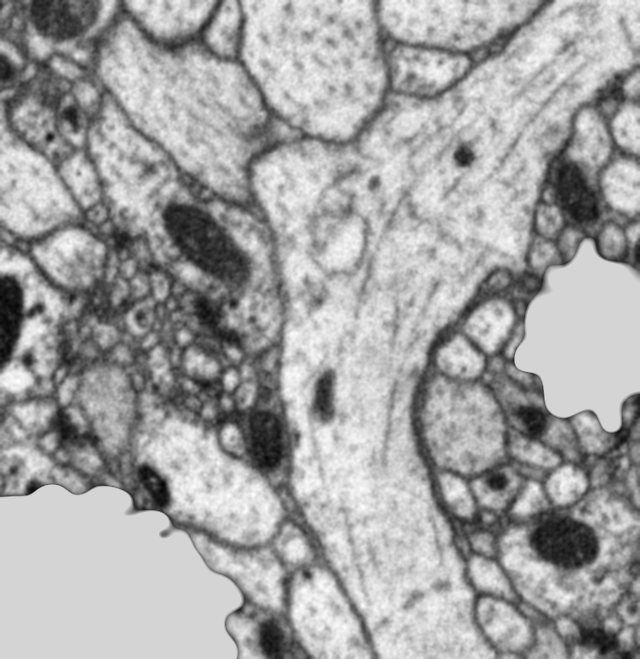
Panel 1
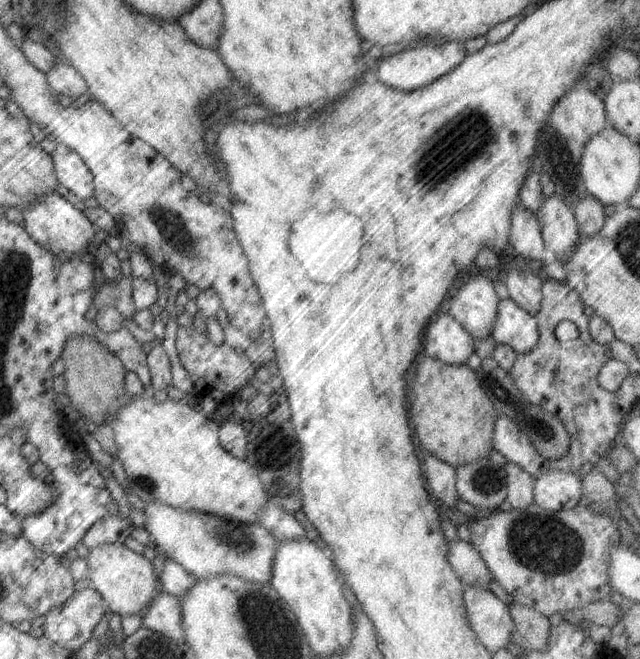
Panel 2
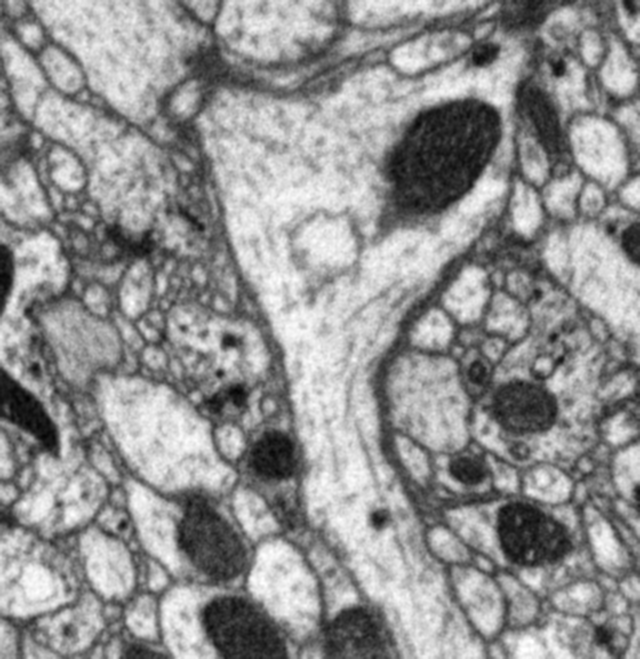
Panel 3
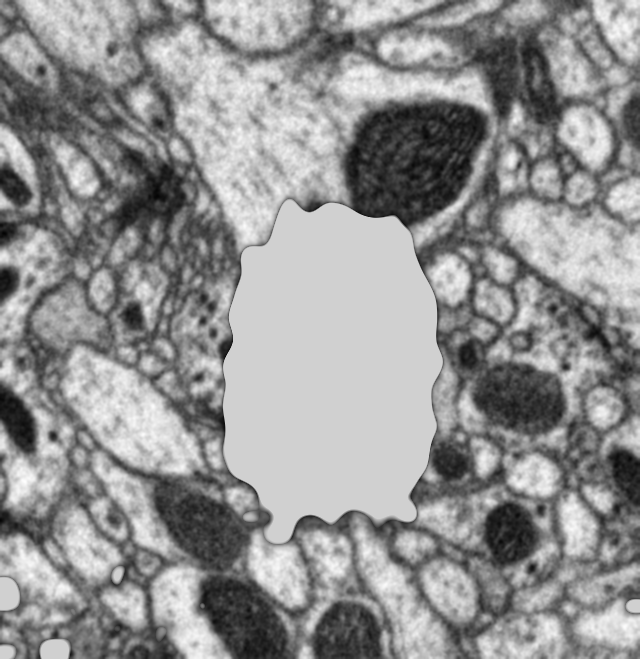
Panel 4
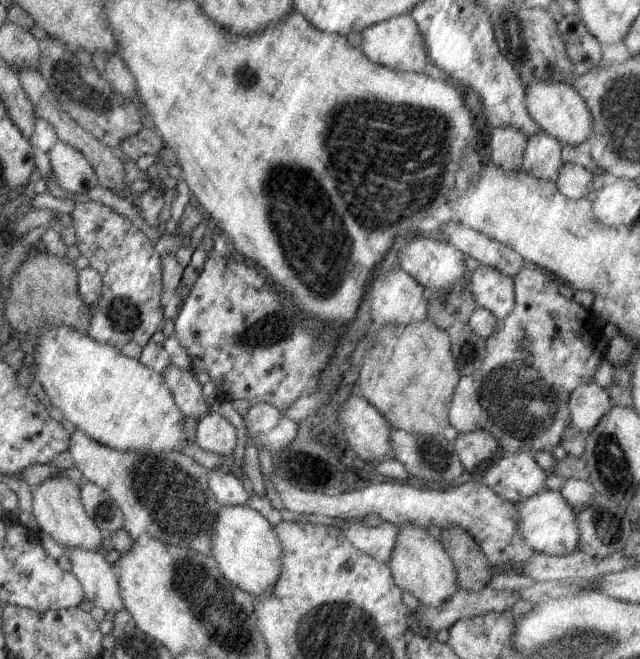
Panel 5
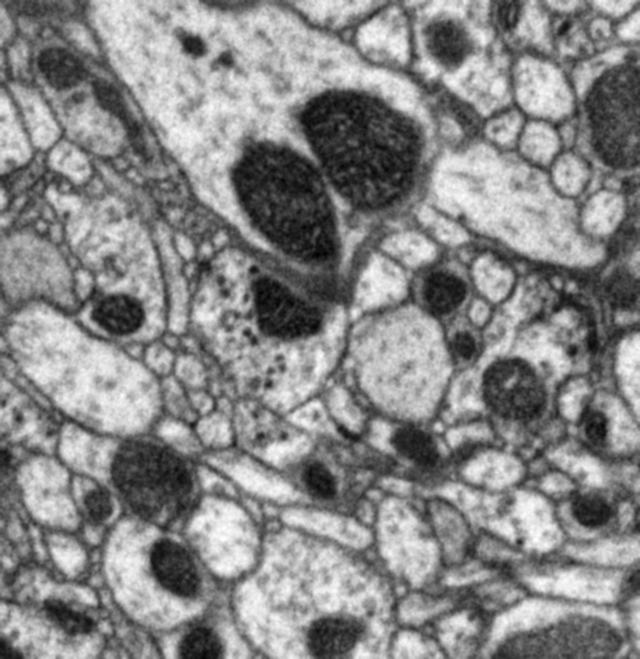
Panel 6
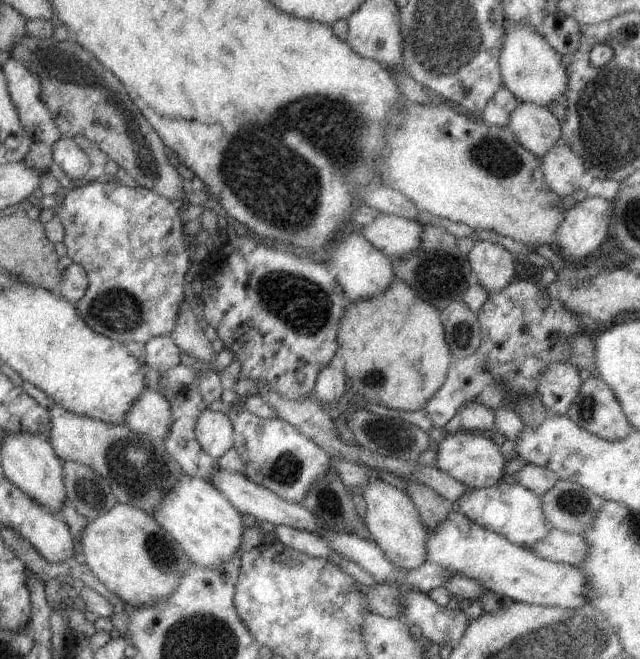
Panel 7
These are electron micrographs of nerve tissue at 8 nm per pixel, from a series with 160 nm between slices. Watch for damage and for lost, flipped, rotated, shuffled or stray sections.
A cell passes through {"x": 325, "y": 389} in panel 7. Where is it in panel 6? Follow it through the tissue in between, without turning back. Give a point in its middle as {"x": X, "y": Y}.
{"x": 351, "y": 418}

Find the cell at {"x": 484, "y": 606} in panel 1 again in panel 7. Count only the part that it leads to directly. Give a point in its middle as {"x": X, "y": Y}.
{"x": 391, "y": 517}

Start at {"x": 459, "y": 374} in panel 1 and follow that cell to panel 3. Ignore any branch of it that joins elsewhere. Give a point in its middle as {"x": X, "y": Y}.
{"x": 433, "y": 331}

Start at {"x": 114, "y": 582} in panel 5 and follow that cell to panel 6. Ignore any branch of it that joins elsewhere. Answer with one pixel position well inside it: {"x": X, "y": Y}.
{"x": 70, "y": 555}

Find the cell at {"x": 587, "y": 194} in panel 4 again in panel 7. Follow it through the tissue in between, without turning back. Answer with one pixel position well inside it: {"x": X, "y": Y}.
{"x": 562, "y": 168}

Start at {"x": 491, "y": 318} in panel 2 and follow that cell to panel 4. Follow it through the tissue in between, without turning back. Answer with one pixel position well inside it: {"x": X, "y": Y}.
{"x": 447, "y": 279}

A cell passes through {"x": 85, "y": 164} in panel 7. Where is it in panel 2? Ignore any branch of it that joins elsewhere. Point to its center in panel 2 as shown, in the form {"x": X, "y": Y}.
{"x": 73, "y": 174}

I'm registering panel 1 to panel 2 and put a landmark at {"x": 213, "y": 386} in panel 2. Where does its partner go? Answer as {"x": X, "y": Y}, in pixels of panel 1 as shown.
{"x": 211, "y": 380}

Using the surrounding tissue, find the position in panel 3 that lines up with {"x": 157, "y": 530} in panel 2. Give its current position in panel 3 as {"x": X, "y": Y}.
{"x": 155, "y": 537}

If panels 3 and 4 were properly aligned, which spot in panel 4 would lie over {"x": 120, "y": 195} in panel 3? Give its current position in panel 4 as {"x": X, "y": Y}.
{"x": 131, "y": 202}

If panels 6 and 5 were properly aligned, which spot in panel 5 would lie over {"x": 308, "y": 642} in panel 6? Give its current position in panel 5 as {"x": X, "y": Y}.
{"x": 308, "y": 642}

